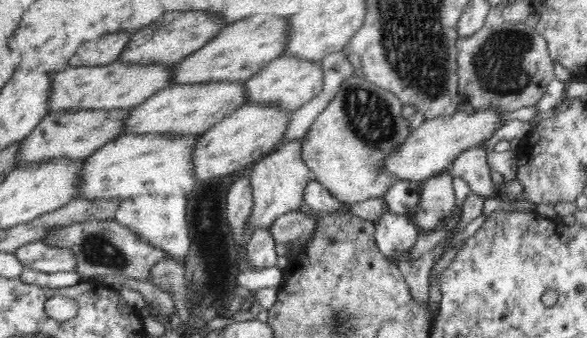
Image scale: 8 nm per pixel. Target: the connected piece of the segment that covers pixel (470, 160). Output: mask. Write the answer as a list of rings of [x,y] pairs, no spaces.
[[[482,147],[464,151],[456,157],[450,168],[453,176],[462,177],[476,196],[485,199],[495,196],[497,185],[490,176],[487,153]]]

